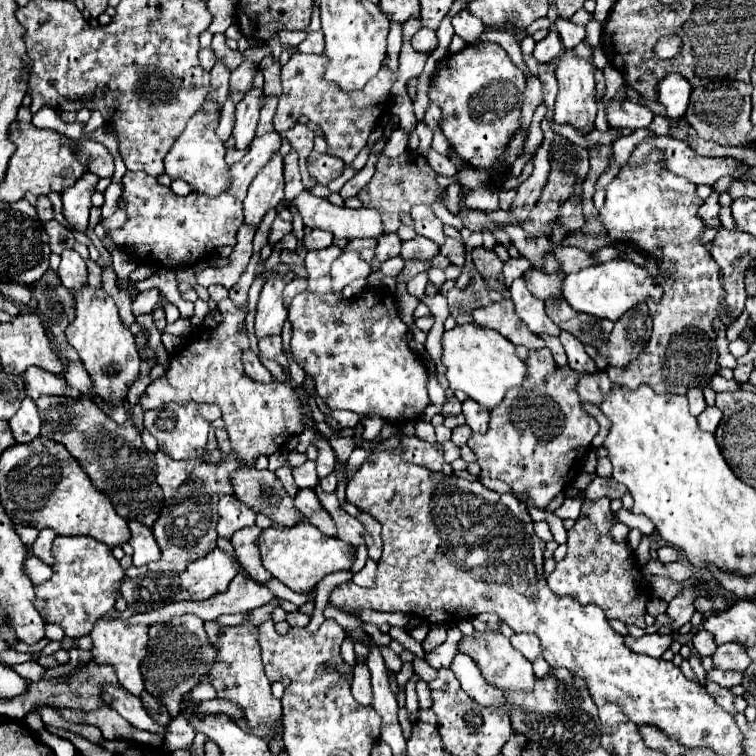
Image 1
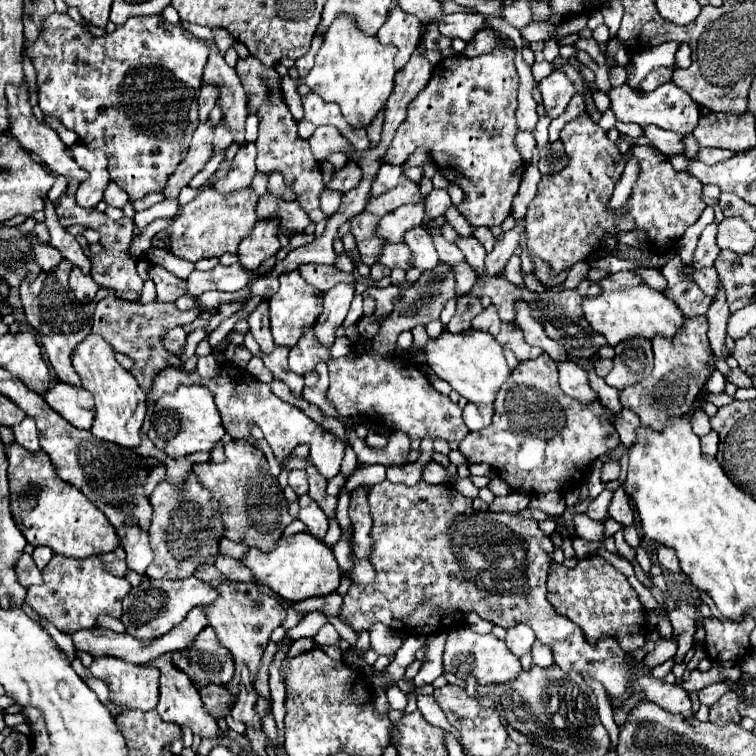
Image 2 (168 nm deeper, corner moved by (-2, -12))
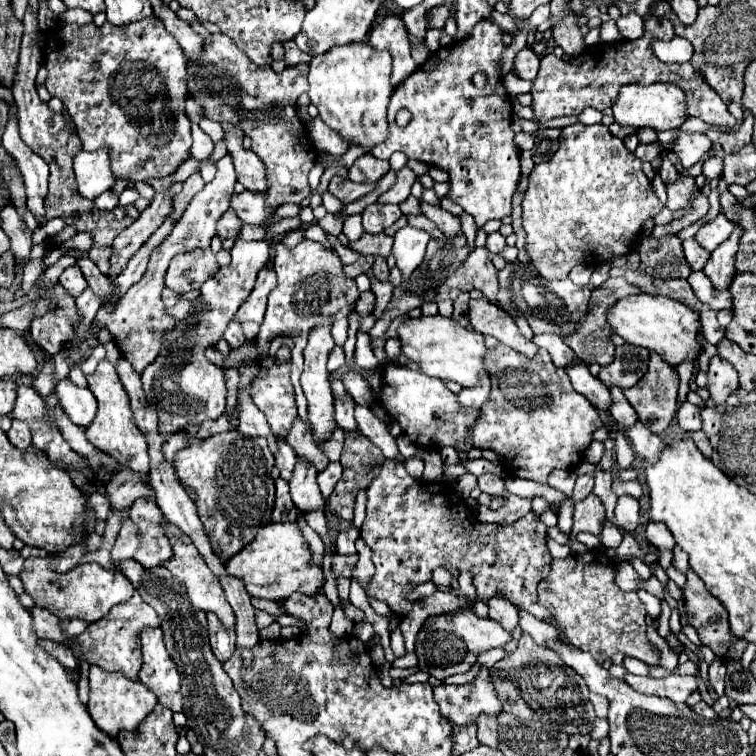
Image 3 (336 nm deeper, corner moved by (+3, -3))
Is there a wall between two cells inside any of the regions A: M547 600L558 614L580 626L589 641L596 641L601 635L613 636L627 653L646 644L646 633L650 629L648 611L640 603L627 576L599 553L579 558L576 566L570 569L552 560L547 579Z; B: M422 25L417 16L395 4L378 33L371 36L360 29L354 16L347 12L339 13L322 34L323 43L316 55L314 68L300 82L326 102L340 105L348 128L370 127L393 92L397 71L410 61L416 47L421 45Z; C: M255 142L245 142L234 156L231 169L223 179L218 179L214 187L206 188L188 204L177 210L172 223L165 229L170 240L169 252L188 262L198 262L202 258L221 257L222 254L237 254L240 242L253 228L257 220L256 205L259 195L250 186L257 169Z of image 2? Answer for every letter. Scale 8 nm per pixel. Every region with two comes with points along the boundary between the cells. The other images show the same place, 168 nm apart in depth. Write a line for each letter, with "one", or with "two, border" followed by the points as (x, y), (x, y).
A: one
B: two, border (376, 35), (382, 43), (391, 43), (395, 47), (396, 52), (393, 64), (398, 69)
C: two, border (249, 185), (228, 192), (217, 191), (214, 187)

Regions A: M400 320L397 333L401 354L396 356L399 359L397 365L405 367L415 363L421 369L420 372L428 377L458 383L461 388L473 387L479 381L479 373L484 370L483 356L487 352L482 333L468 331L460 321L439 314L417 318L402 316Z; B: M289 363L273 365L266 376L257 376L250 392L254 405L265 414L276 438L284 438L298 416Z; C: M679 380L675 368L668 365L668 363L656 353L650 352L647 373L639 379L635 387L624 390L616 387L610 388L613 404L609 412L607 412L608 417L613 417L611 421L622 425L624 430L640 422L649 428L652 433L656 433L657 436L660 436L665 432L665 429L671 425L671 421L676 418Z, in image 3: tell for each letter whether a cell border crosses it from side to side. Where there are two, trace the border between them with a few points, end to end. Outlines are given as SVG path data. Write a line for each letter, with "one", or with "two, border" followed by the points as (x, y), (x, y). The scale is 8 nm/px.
A: one
B: one
C: two, border (623, 390), (624, 397), (630, 403), (640, 421)

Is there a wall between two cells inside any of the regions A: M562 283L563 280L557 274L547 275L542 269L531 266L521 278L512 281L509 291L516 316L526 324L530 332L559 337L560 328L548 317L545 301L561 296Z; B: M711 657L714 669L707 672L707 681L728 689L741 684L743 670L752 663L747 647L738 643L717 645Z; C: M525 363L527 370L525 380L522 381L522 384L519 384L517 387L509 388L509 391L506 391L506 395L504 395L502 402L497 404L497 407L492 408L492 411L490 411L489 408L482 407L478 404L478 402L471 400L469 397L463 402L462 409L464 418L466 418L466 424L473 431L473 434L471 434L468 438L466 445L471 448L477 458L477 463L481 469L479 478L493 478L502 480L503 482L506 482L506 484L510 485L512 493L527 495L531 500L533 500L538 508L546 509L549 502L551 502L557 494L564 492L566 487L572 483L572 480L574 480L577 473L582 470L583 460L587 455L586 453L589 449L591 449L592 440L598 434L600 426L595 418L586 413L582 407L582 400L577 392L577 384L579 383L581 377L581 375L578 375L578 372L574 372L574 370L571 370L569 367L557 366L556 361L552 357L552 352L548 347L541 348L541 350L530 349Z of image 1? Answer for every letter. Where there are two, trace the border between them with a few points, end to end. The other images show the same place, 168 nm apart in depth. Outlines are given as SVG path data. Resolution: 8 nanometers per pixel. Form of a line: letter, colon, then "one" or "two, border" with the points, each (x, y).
A: two, border (522, 277), (529, 291), (544, 301)
B: two, border (714, 668), (718, 667), (723, 670), (732, 669), (742, 672)
C: two, border (491, 411), (489, 413), (487, 430), (483, 433), (473, 433)

